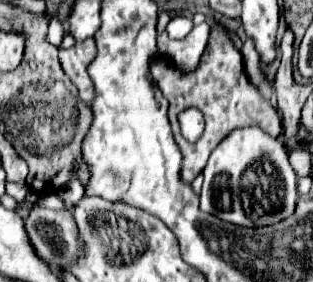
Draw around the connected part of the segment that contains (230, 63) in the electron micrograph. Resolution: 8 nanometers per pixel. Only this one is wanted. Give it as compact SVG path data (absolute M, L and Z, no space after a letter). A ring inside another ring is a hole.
M215 22L211 24L209 30L209 42L207 48L197 64L195 70L183 72L177 68L175 62L171 62L167 56L157 56L151 66L151 78L153 82L161 88L163 96L169 100L169 122L173 128L173 136L175 142L183 154L183 162L181 162L181 180L185 184L191 184L201 170L207 164L207 158L211 154L211 150L235 128L243 128L243 126L259 126L263 128L269 136L279 138L281 136L281 118L279 114L275 114L275 108L269 100L265 100L259 90L249 82L245 68L243 68L243 56L241 52L235 48L235 44L229 38L229 30L221 24ZM185 108L199 108L205 114L205 134L199 138L199 142L191 144L187 142L181 132L179 132L179 122L177 122L177 114Z

